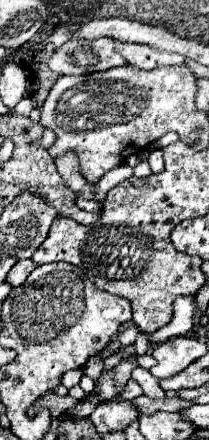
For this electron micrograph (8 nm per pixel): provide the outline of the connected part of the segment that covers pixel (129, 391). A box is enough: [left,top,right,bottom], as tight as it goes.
[120,378,142,400]

